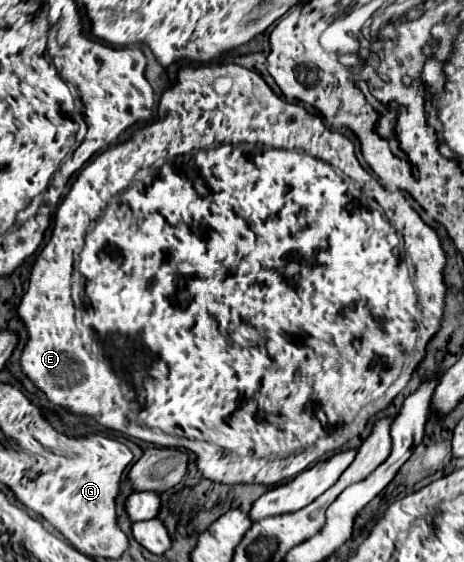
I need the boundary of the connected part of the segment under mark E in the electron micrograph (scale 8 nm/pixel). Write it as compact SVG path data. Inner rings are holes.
M225 63L225 65L199 65L199 67L193 67L193 65L181 65L179 71L177 71L177 79L175 83L163 91L161 95L161 101L159 101L159 111L157 111L157 117L139 127L127 141L123 143L117 143L117 145L111 145L109 149L105 149L101 155L97 155L87 167L81 169L81 173L77 175L77 179L73 181L71 185L71 191L67 193L67 197L63 199L63 203L59 205L55 217L53 217L53 233L51 233L51 239L49 243L45 245L45 249L35 257L35 265L31 269L31 279L29 279L29 289L27 293L23 295L19 307L17 307L17 315L19 319L25 323L25 329L27 329L27 343L23 347L23 353L21 353L21 373L45 395L45 399L55 405L55 407L61 407L65 411L69 411L71 415L77 415L77 417L91 417L95 423L111 429L111 431L117 431L117 433L123 433L125 437L133 437L133 439L141 439L141 441L147 441L147 443L153 443L153 445L159 445L159 447L185 447L185 449L193 452L196 456L197 469L203 473L203 477L211 479L211 481L217 481L217 483L225 483L225 485L235 485L235 483L259 483L259 485L277 485L285 479L293 479L295 475L299 475L301 471L309 469L313 463L319 461L319 457L327 451L335 451L339 449L343 443L347 443L349 439L357 437L363 429L365 429L365 423L367 421L361 421L361 423L353 423L355 417L359 415L359 411L373 401L373 397L379 397L377 399L377 413L383 411L391 401L393 397L409 383L413 371L417 369L417 365L423 361L425 357L425 347L429 340L439 331L441 321L443 319L443 307L445 307L445 291L447 291L447 285L445 285L445 279L443 279L443 269L445 269L445 255L441 253L441 241L437 237L437 233L427 225L423 223L423 219L411 209L411 205L407 203L405 195L403 193L391 193L387 189L383 189L377 179L373 175L369 175L363 167L359 167L359 161L355 157L355 145L353 141L339 133L339 131L331 131L325 127L323 119L319 115L313 115L309 113L303 105L295 105L295 103L287 103L283 99L279 99L271 89L269 85L255 73L255 71L249 71L241 65L235 65L235 63ZM405 243L405 251L407 251L407 263L403 259L401 249ZM81 251L81 257L79 257L79 271L83 273L85 277L85 291L87 291L87 301L93 309L93 317L97 317L97 321L101 321L101 331L91 331L91 337L93 337L93 343L89 343L89 339L85 341L81 337L81 331L77 329L77 323L75 323L75 309L73 309L73 299L71 299L71 275L73 275L73 259L75 259L75 253ZM413 341L415 343L415 351L409 353L405 357L405 349L413 349Z

